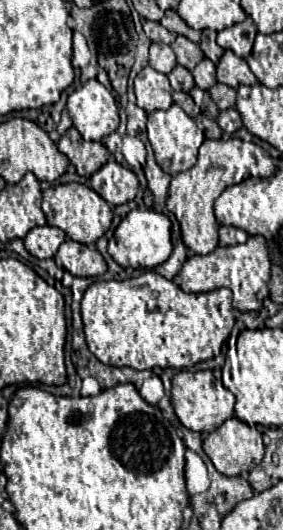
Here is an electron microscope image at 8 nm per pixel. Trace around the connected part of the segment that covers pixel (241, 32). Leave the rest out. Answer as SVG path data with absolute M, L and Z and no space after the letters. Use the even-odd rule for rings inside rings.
M246 17L242 23L236 23L232 27L218 31L218 45L234 51L238 57L246 59L252 51L254 37L256 37L256 25L250 17Z

